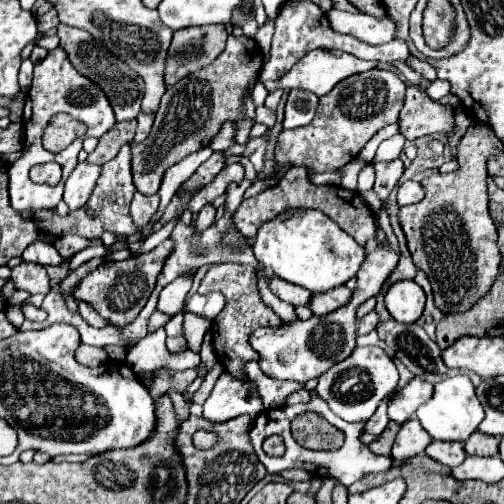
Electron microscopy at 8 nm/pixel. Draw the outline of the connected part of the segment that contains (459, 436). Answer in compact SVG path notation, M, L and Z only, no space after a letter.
M456 375L456 377L446 377L444 381L434 385L434 397L430 399L430 403L422 405L416 411L416 417L420 419L422 427L430 433L432 439L464 443L468 439L468 435L472 435L478 429L478 425L482 423L484 409L476 397L470 377Z

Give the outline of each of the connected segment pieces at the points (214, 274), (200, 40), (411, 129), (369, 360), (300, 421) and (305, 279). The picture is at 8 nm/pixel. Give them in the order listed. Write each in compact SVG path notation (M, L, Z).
M238 263L212 265L206 273L206 277L202 279L198 291L218 291L226 297L226 307L212 321L214 351L216 351L218 363L230 375L236 375L236 379L246 381L246 371L244 371L246 363L248 361L260 361L260 355L250 345L250 335L260 327L278 329L282 325L282 319L262 301L260 291L258 291L258 277L256 277L254 267L250 267L250 265L238 265Z
M224 25L186 27L176 31L166 63L166 85L170 87L188 73L212 63L222 53L226 37Z
M408 85L398 123L400 123L400 133L408 141L434 133L450 135L456 127L452 105L442 105L438 101L432 101L426 93L426 87L422 85Z
M356 347L350 357L336 363L336 367L330 367L318 381L316 389L322 399L328 401L330 409L342 417L344 421L356 423L360 419L368 421L380 401L396 391L400 373L394 365L394 361L380 349L380 347Z
M312 411L301 414L292 421L291 433L302 447L340 449L344 443L344 433Z
M294 209L278 215L258 229L254 255L276 277L300 285L308 291L322 293L356 277L360 265L366 261L366 247L342 231L338 223L334 223L322 211Z

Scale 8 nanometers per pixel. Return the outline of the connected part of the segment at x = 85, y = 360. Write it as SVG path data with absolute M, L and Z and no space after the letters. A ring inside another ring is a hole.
M80 345L78 351L76 351L76 359L86 367L98 367L98 365L108 361L104 349L98 349L98 347L92 347L92 345Z

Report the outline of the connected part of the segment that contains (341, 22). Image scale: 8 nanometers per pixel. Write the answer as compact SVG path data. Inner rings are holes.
M340 9L328 11L328 21L336 31L356 35L358 39L370 43L370 45L382 45L396 37L396 21L390 15L384 15L382 19L366 13L346 13Z

